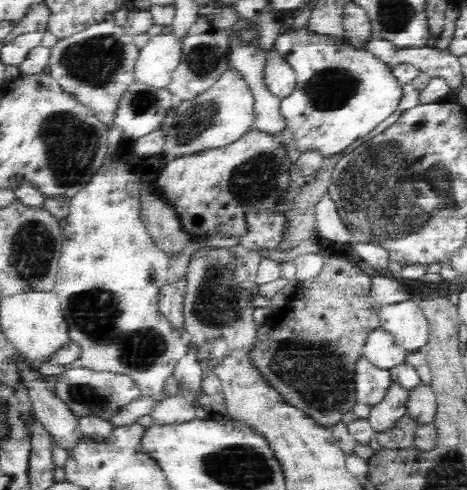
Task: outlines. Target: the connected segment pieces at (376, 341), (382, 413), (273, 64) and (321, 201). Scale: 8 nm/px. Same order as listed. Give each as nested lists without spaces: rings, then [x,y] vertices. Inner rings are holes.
[[[381,327],[368,334],[363,355],[374,366],[387,371],[404,363],[407,356],[405,351],[395,343],[393,335]]]
[[[391,382],[384,391],[384,396],[376,404],[369,405],[369,420],[373,432],[386,432],[394,423],[406,414],[406,397],[408,391],[398,383]]]
[[[274,47],[266,51],[266,56],[264,56],[262,83],[279,99],[292,93],[296,86],[294,70],[286,58]]]
[[[328,191],[320,195],[316,201],[315,228],[315,232],[322,238],[342,244],[351,244],[351,235],[342,222],[336,203]]]

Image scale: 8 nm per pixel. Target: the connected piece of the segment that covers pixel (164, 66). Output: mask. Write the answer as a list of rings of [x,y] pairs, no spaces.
[[[170,33],[152,37],[150,43],[139,51],[134,66],[134,81],[154,89],[167,88],[180,64],[182,45],[183,42],[176,41]]]

